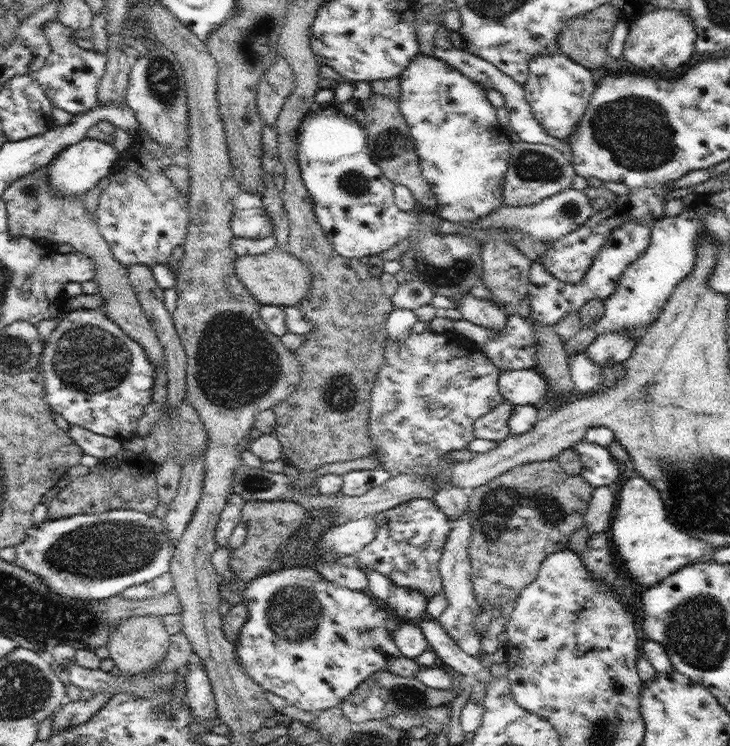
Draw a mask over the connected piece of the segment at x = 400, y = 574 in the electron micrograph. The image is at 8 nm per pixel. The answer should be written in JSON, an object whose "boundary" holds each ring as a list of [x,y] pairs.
{"boundary":[[[416,498],[402,502],[390,510],[378,513],[375,518],[376,536],[356,556],[361,569],[376,570],[390,581],[420,590],[429,600],[443,589],[439,574],[439,561],[453,527],[453,522],[430,498]]]}

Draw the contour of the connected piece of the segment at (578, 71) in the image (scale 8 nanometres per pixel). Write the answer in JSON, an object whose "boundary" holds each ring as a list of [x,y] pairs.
{"boundary":[[[538,53],[528,61],[529,76],[523,88],[534,118],[545,128],[549,136],[569,144],[569,137],[590,103],[595,85],[594,76],[588,68],[574,62],[564,54]]]}

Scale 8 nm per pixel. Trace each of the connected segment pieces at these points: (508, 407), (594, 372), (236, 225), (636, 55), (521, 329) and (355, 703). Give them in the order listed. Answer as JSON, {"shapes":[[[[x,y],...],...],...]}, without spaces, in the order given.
{"shapes":[[[[504,400],[502,404],[474,421],[476,439],[501,441],[510,435],[508,417],[512,415],[514,404]]],[[[586,350],[569,358],[570,374],[578,395],[598,391],[603,386],[602,370],[587,356]]],[[[254,206],[248,210],[236,209],[231,219],[233,236],[242,238],[266,238],[272,233],[272,220],[262,206]]],[[[670,8],[654,9],[632,20],[629,28],[623,58],[638,69],[650,70],[650,73],[652,70],[656,73],[676,70],[686,64],[695,53],[697,34],[690,15],[684,11]]],[[[515,311],[508,314],[506,326],[504,326],[504,330],[498,332],[498,334],[492,334],[492,330],[482,328],[464,318],[456,320],[454,327],[456,333],[463,335],[472,343],[476,344],[477,348],[484,353],[499,370],[535,369],[538,366],[538,359],[536,359],[535,354],[536,328],[530,324],[529,320],[522,318]]],[[[380,670],[372,674],[370,678],[366,678],[354,694],[350,695],[338,707],[350,722],[364,722],[366,720],[384,719],[388,715],[399,712],[408,716],[436,705],[458,704],[461,701],[460,693],[462,692],[460,679],[458,679],[461,672],[455,671],[453,674],[455,676],[450,690],[434,690],[434,688],[428,688],[428,686],[422,684],[414,676],[398,676],[398,674],[392,674],[388,670]]]]}

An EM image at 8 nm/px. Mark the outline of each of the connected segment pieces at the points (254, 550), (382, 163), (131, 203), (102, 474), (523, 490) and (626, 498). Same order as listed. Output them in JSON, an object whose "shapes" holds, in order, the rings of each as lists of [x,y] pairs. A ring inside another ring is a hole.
{"shapes":[[[[282,500],[245,501],[244,507],[242,507],[241,522],[246,526],[247,535],[242,547],[236,548],[230,553],[229,564],[235,572],[235,580],[230,585],[223,584],[220,580],[221,601],[231,605],[243,603],[243,595],[248,584],[254,578],[271,571],[271,563],[275,558],[276,549],[284,547],[285,542],[298,528],[303,528],[309,518],[308,510],[302,505],[291,505]]],[[[372,93],[368,100],[357,102],[356,114],[353,118],[365,128],[368,136],[367,152],[374,164],[381,168],[384,176],[394,185],[402,184],[409,188],[418,205],[428,209],[439,209],[440,205],[432,187],[422,176],[417,149],[408,132],[408,123],[406,124],[400,113],[398,99]]],[[[140,127],[130,148],[116,159],[110,184],[99,195],[97,225],[114,258],[125,267],[132,264],[164,264],[174,248],[182,245],[190,224],[189,195],[180,194],[166,176],[164,166],[175,164],[163,147]]],[[[122,448],[113,457],[101,459],[86,475],[74,478],[64,489],[59,489],[56,497],[47,504],[48,519],[58,520],[76,514],[98,514],[118,509],[154,512],[159,504],[157,471],[158,466],[145,454]]],[[[554,458],[547,461],[534,461],[531,463],[518,465],[509,471],[502,473],[493,481],[487,482],[482,486],[468,491],[468,512],[470,512],[472,537],[470,537],[470,543],[468,543],[467,550],[471,561],[473,588],[480,608],[483,608],[485,603],[491,604],[491,609],[496,607],[503,608],[507,606],[508,602],[512,601],[512,599],[516,600],[518,596],[538,577],[538,571],[540,571],[542,562],[546,556],[549,556],[550,553],[568,550],[568,546],[570,545],[570,535],[578,528],[584,526],[584,514],[586,514],[588,505],[590,504],[593,490],[594,488],[590,486],[590,484],[588,484],[579,474],[566,474],[565,470],[562,466],[560,466],[560,462]]],[[[642,477],[628,479],[622,486],[609,535],[621,566],[641,589],[659,584],[666,576],[671,576],[712,550],[702,540],[678,529],[669,519],[658,489]]]]}

